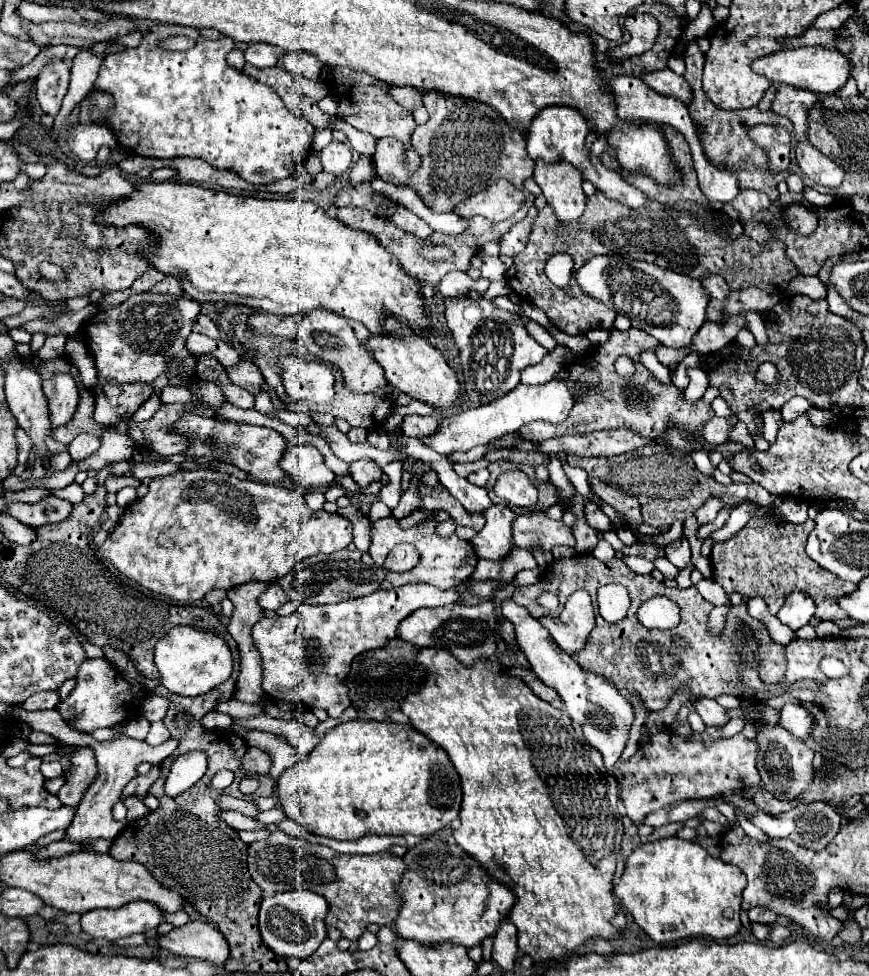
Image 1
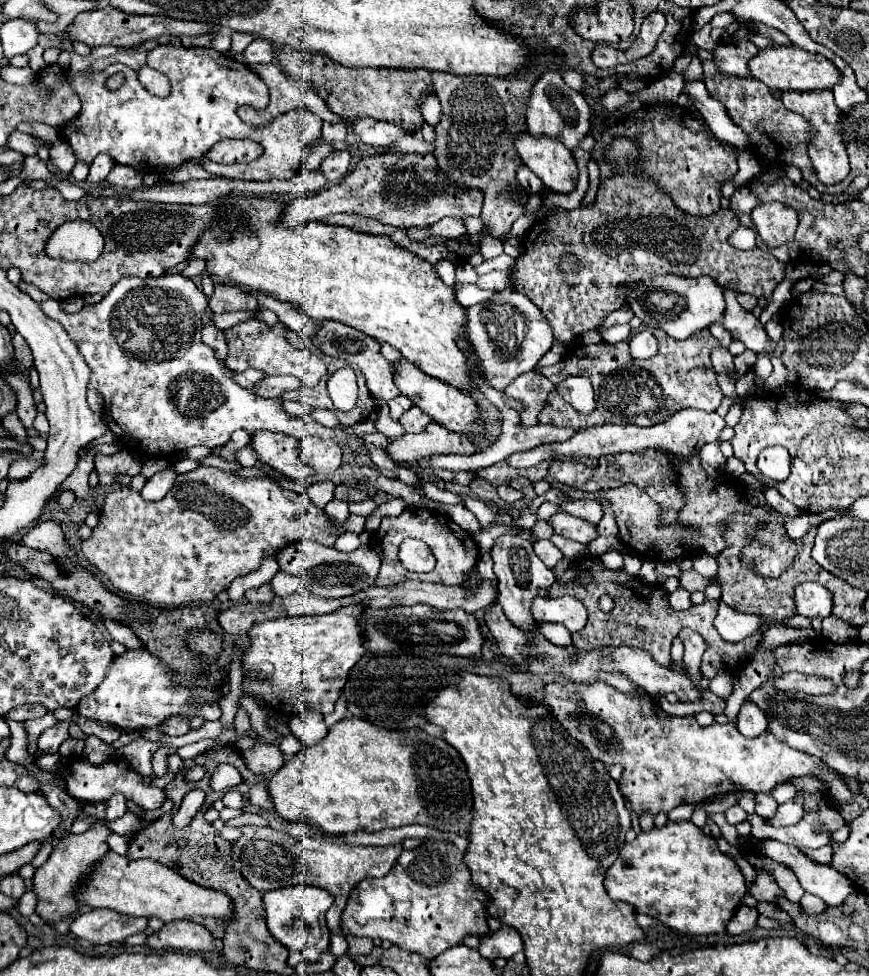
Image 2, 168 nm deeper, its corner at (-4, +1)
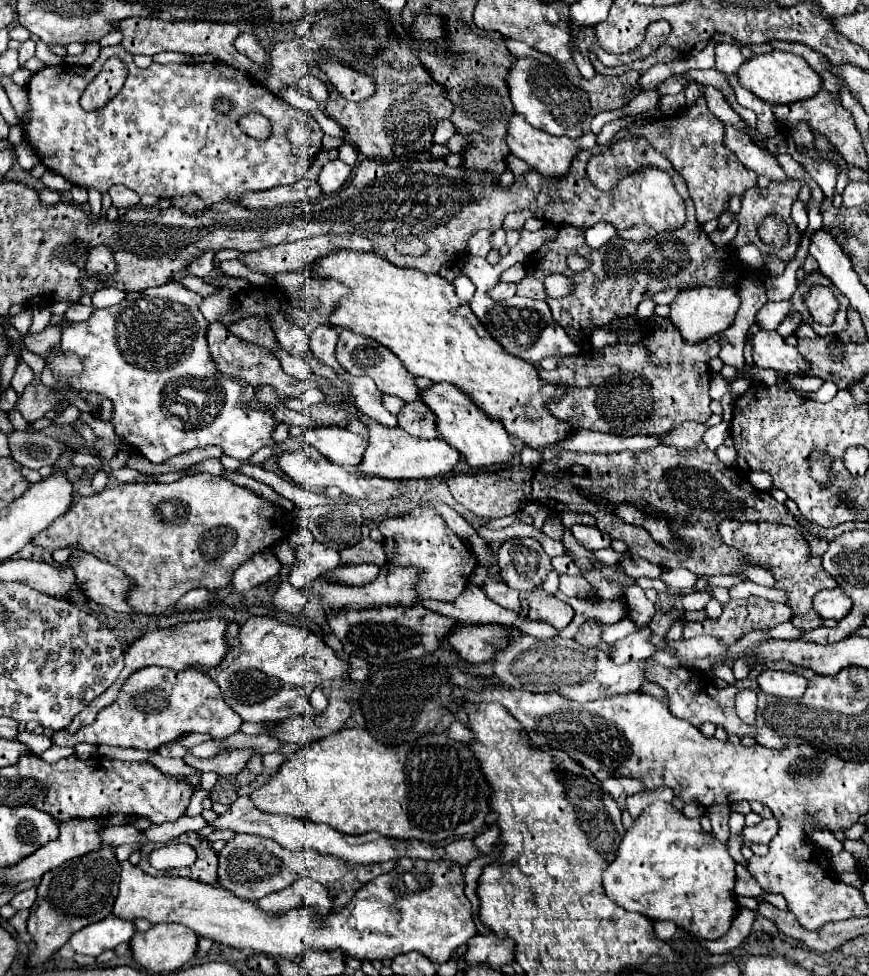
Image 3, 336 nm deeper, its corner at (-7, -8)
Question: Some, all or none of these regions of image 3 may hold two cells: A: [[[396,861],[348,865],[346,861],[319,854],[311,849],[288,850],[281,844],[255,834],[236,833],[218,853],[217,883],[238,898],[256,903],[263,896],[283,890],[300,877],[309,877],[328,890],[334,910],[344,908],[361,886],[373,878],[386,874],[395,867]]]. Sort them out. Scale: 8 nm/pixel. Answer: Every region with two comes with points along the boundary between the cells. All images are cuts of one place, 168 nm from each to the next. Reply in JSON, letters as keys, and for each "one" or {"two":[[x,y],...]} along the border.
{"A":"one"}

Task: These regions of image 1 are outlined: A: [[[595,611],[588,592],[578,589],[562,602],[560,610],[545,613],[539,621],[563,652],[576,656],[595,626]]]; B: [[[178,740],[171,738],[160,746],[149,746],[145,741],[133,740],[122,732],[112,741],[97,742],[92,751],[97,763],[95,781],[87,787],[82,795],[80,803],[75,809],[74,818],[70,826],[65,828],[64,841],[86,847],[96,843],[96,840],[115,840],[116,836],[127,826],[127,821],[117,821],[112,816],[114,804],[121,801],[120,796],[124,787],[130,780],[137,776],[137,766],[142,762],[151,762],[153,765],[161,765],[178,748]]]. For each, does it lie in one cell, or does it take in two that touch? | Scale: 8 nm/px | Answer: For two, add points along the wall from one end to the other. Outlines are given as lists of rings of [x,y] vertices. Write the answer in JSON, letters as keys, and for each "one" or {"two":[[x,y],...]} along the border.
{"A":"one","B":"one"}

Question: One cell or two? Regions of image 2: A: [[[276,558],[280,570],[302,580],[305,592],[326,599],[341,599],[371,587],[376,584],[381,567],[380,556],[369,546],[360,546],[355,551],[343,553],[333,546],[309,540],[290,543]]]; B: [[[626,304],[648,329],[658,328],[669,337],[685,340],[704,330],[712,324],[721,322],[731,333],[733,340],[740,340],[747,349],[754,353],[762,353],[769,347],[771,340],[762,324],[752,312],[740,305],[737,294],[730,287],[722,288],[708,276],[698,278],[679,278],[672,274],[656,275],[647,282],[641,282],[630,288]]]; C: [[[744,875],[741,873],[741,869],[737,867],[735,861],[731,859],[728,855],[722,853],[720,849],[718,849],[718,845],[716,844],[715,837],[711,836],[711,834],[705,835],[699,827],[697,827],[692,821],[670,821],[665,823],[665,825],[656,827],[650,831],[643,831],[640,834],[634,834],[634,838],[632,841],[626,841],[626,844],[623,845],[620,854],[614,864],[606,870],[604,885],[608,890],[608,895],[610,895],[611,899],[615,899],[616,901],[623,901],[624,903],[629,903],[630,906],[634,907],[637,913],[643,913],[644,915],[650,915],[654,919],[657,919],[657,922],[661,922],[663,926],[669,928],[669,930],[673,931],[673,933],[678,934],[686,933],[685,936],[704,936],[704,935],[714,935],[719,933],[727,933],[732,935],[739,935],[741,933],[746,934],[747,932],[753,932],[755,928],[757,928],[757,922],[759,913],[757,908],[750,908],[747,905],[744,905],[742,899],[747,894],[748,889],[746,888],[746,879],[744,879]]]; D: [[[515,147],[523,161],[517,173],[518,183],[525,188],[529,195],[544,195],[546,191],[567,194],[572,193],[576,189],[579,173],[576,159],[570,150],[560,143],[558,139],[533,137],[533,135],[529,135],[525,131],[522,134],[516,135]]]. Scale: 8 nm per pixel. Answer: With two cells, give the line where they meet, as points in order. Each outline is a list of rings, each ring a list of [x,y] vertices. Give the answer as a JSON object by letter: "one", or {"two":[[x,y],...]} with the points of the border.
{"A":"one","B":{"two":[[724,288],[722,291],[724,308],[721,321]]},"C":{"two":[[742,903],[729,919],[725,926],[725,931]]},"D":{"two":[[522,164],[528,167],[543,182],[546,190]]}}

